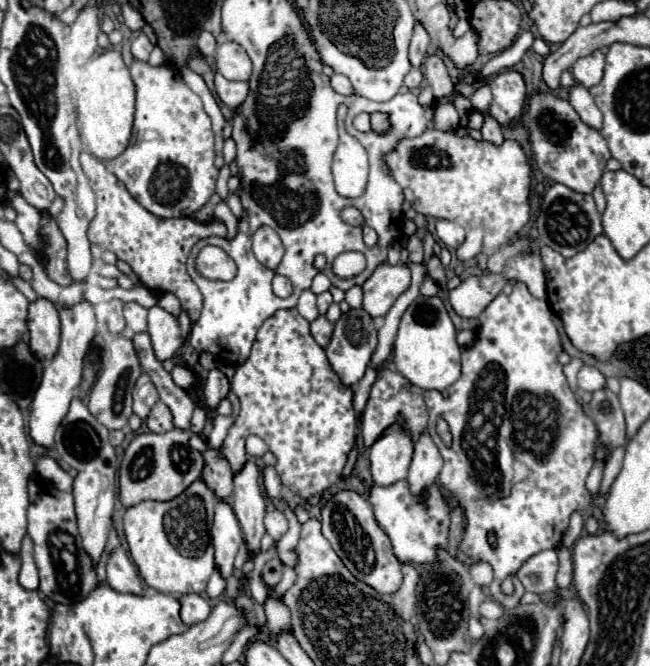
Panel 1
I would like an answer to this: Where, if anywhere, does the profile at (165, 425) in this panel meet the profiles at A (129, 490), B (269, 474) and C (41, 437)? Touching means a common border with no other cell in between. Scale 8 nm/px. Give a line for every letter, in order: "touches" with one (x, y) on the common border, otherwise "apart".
A: touches (159, 432)
B: apart
C: apart

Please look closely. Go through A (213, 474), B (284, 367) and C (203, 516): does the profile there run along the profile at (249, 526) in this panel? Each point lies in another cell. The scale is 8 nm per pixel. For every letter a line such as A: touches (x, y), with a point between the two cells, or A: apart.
A: touches (232, 484)
B: touches (241, 468)
C: apart

